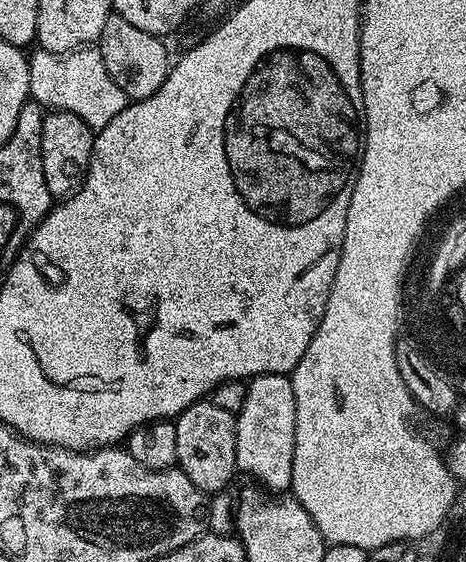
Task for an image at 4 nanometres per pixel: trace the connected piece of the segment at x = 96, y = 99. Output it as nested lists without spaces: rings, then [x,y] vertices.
[[[42,48],[36,51],[29,58],[30,97],[40,106],[73,112],[98,132],[129,104],[125,92],[121,92],[121,88],[113,84],[113,76],[105,72],[105,60],[101,60],[101,52],[97,48],[71,50],[68,54],[50,54]]]

